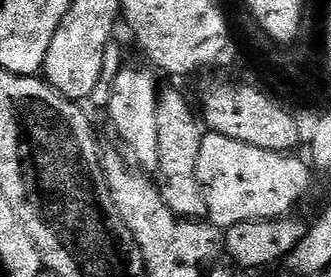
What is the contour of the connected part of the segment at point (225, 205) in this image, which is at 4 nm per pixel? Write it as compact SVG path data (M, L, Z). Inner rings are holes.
M207 132L200 143L196 175L200 179L200 191L204 195L209 224L225 231L236 223L275 221L278 217L291 216L312 187L311 166L302 165L300 158L293 157L290 153L264 151L264 147L252 147L252 143L240 143L240 139L228 139L228 135Z

